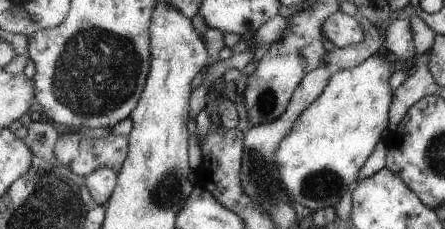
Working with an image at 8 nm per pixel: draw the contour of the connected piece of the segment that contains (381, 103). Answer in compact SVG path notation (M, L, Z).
M371 55L357 66L348 69L335 69L329 77L323 92L313 100L296 121L292 129L280 140L275 152L275 160L279 167L282 185L289 191L293 202L307 206L312 212L317 208L335 207L349 184L357 178L359 168L363 166L365 158L371 154L373 146L379 142L383 128L387 124L387 110L390 109L389 100L389 62L381 56Z

